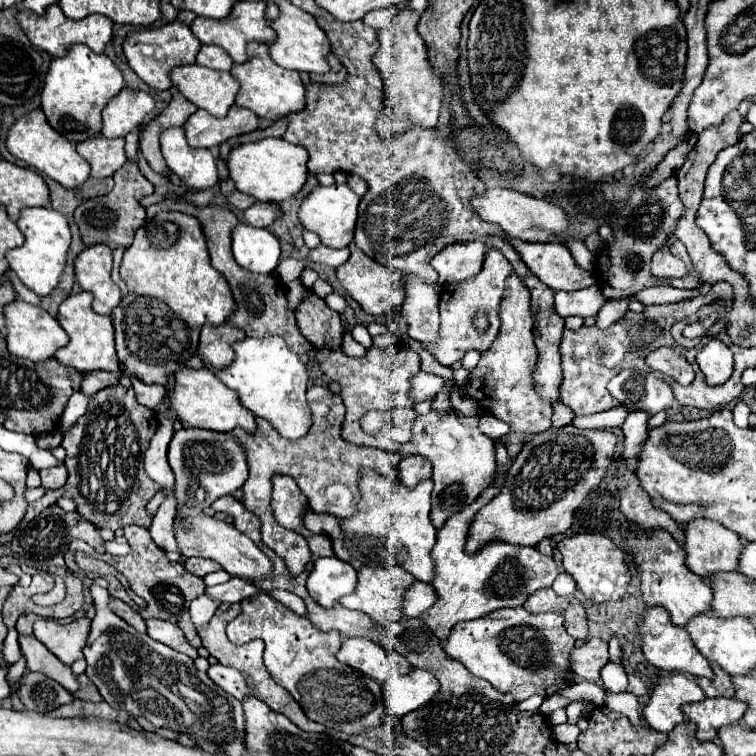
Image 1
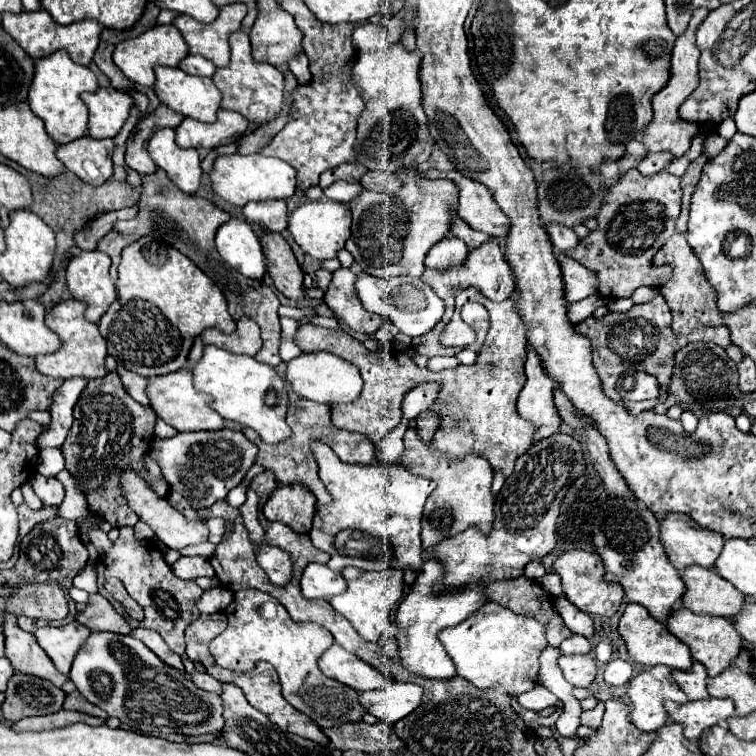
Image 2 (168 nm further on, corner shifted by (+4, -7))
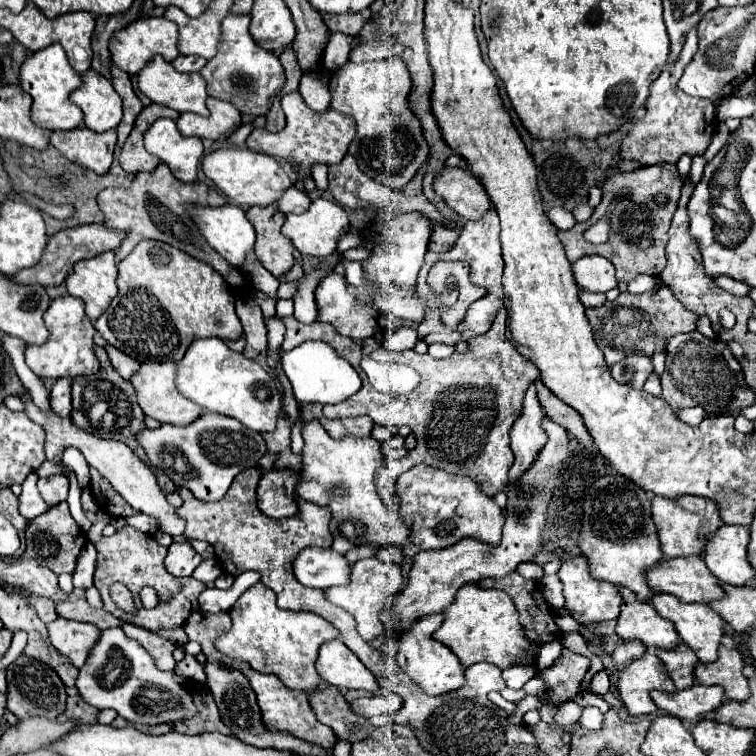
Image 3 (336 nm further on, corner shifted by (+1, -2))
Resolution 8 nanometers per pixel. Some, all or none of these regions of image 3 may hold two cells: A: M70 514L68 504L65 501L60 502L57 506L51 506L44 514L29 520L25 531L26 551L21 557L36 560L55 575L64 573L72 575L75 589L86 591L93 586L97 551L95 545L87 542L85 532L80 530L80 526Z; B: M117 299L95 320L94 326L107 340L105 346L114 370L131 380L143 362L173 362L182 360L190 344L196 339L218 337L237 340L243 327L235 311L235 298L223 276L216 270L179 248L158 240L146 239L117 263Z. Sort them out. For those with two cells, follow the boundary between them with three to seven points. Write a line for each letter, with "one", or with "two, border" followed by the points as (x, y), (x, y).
A: two, border (87, 542), (77, 557), (73, 575)
B: two, border (108, 345), (113, 345), (140, 364)

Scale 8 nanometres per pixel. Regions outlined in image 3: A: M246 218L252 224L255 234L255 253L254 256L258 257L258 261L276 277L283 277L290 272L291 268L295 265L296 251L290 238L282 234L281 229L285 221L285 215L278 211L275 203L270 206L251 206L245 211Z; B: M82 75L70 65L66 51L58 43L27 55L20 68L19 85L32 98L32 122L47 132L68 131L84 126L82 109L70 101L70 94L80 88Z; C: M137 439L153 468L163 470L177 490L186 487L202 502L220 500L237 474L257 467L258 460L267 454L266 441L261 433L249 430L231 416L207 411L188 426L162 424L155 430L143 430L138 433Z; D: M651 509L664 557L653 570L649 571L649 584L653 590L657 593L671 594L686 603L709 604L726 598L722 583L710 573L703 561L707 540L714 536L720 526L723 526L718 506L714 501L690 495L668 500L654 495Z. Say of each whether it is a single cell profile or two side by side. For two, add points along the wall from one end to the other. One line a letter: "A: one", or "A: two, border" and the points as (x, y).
A: one
B: one
C: one
D: two, border (702, 557), (690, 554), (664, 558)

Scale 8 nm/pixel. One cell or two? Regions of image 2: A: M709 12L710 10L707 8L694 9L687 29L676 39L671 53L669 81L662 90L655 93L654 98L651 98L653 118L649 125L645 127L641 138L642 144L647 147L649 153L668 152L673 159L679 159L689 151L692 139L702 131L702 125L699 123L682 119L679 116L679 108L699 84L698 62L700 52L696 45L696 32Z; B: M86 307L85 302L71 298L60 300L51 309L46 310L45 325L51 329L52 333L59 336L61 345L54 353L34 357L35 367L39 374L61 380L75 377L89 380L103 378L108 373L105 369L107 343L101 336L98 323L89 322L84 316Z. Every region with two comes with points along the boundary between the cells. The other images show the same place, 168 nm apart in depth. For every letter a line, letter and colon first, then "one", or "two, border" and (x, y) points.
A: one
B: one

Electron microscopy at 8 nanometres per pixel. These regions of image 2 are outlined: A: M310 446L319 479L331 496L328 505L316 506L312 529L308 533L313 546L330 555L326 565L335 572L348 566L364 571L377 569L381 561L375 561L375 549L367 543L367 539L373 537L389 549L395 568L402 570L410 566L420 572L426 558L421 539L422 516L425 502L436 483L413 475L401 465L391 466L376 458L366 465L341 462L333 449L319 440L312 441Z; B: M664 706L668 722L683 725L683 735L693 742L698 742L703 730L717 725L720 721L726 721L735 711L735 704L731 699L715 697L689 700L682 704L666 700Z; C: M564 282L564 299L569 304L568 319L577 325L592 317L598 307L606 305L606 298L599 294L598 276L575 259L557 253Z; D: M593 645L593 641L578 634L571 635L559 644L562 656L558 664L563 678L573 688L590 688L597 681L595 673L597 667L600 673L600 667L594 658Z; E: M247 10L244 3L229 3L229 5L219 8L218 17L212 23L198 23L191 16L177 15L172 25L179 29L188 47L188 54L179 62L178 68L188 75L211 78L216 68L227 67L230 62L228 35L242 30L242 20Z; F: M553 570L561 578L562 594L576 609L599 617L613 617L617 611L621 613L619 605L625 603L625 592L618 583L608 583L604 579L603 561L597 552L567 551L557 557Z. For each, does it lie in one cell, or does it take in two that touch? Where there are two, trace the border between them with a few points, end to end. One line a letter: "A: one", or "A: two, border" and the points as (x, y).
A: one
B: one
C: two, border (598, 294), (595, 293), (569, 305)
D: two, border (592, 653), (577, 653), (562, 655)
E: two, border (188, 54), (200, 54), (208, 58), (215, 68)
F: one

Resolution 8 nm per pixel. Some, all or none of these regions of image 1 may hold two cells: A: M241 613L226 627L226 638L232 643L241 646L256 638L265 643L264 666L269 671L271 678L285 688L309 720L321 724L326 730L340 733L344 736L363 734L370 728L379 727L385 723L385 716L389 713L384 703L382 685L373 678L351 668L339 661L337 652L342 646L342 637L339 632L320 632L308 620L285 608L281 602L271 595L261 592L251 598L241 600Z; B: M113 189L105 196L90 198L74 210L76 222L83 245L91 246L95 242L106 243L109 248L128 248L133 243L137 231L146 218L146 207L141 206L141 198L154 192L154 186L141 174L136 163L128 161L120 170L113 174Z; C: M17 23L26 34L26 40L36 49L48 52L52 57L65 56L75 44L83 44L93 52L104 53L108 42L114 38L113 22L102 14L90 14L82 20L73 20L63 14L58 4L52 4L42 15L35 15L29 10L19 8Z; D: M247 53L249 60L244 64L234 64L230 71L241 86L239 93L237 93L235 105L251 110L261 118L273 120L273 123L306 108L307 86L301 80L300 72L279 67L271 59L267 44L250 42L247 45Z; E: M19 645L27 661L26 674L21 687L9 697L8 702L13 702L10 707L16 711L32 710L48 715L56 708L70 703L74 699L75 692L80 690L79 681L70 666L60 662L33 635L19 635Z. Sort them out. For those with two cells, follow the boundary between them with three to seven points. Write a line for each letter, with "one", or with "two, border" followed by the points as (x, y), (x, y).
A: one
B: one
C: one
D: one
E: two, border (26, 672), (30, 670), (43, 673), (50, 679), (60, 683), (73, 695)

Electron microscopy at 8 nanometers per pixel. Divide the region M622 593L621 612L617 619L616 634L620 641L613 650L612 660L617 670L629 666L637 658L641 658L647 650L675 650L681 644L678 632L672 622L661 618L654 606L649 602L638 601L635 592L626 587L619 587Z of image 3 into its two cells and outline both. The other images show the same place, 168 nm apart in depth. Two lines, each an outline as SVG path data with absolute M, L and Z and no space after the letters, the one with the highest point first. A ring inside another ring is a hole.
M619 587L622 593L621 612L616 634L620 641L635 641L648 650L675 650L681 644L672 622L661 618L649 602L638 601L635 592Z
M619 641L611 654L612 660L617 670L621 670L641 658L647 650L644 645L635 641Z

